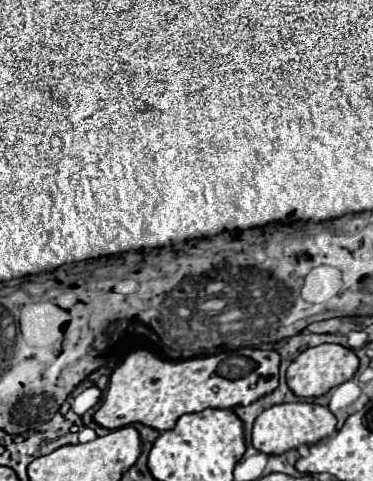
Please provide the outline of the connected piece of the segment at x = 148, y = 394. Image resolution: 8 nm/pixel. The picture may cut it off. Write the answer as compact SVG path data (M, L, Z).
M253 347L189 361L165 361L147 349L135 349L113 369L101 407L95 411L93 419L107 429L143 423L157 431L165 431L173 429L183 413L197 413L207 407L231 409L235 405L251 405L279 385L279 361L281 357L277 351Z

